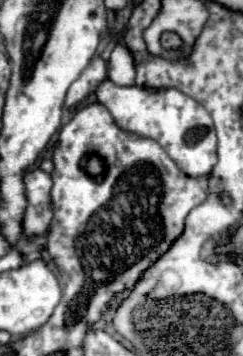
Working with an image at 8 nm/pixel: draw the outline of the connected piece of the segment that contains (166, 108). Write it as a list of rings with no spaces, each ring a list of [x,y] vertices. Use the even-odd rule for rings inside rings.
[[[104,80],[96,90],[96,100],[104,104],[116,124],[122,130],[140,134],[158,142],[172,160],[190,176],[202,176],[216,164],[216,132],[212,116],[190,96],[170,88],[170,90],[148,90],[148,88],[120,88],[110,80]]]

